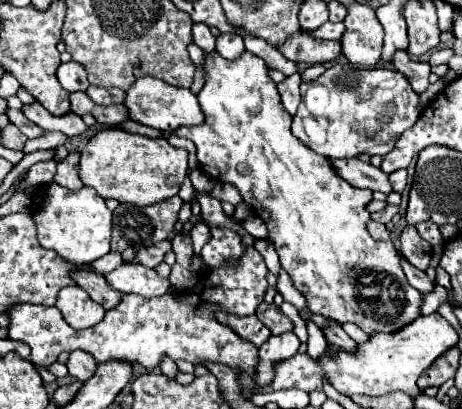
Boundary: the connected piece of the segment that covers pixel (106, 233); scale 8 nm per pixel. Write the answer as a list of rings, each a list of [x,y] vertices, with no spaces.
[[[58,183],[40,187],[40,205],[32,213],[38,227],[38,243],[44,249],[56,251],[62,259],[74,265],[86,265],[110,251],[110,231],[112,231],[112,211],[104,205],[104,199],[92,189],[82,187],[80,191],[68,191]]]

